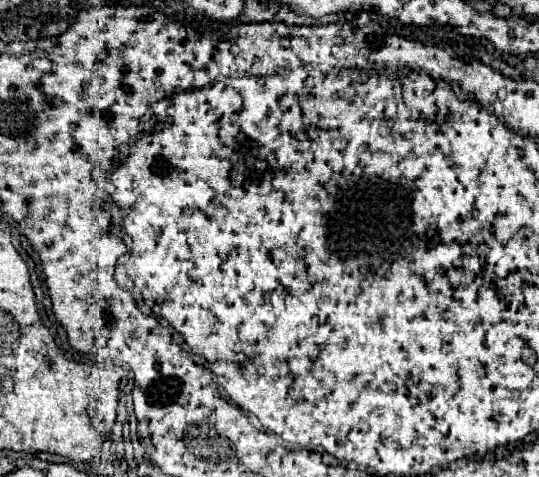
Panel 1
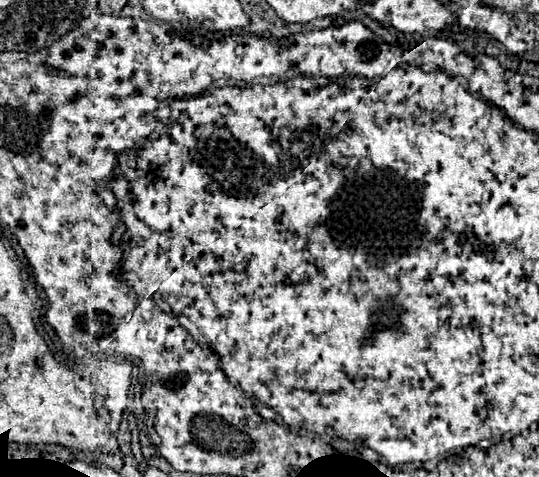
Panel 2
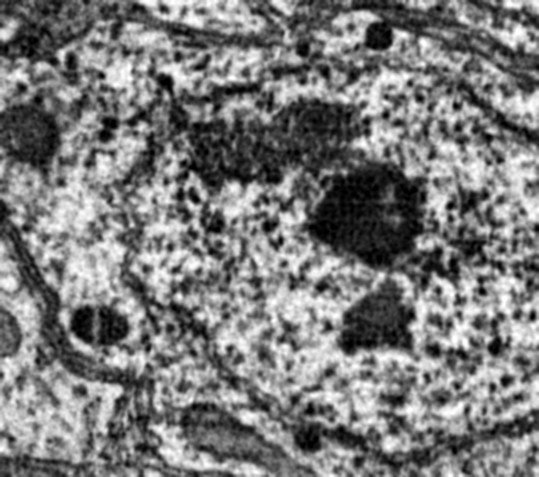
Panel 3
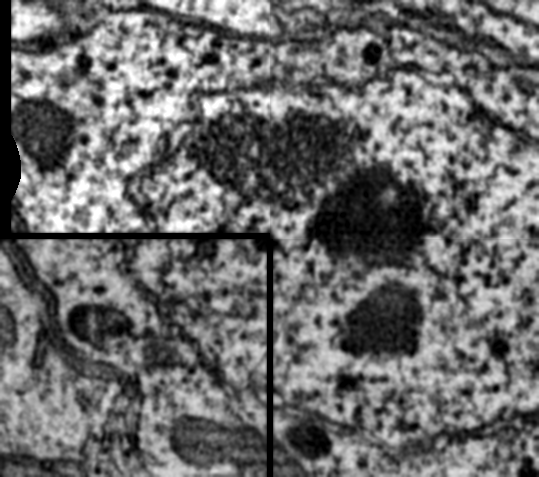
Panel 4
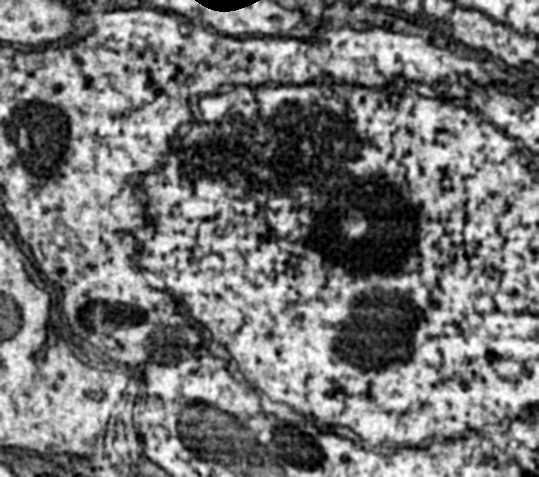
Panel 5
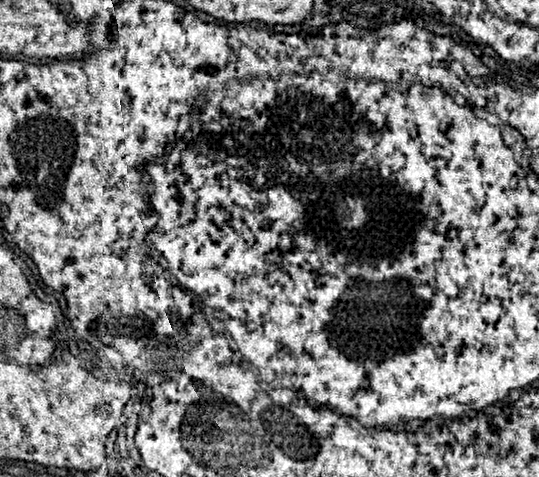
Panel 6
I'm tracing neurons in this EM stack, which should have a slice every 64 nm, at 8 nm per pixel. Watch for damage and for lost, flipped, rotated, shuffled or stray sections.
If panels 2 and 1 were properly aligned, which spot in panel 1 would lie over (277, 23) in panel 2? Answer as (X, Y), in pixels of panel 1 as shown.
(285, 16)

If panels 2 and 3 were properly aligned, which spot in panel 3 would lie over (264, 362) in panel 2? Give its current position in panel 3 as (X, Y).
(259, 360)

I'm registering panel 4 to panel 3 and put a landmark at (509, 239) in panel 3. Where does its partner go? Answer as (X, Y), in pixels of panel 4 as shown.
(513, 239)

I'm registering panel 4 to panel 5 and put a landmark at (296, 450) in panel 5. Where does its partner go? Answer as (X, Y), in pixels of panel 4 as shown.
(303, 441)

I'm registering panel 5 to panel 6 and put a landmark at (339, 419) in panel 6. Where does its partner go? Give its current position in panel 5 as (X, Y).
(342, 431)

